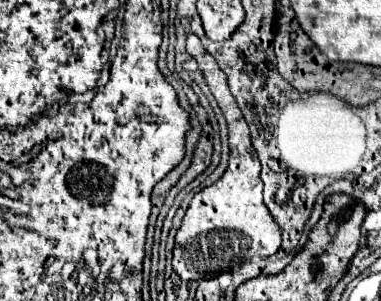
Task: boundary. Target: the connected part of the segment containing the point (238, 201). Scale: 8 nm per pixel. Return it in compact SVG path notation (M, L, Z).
M188 35L186 41L188 53L198 61L210 91L214 93L230 129L230 163L226 173L210 187L202 189L190 201L190 207L184 215L182 227L176 233L174 245L174 271L184 281L202 281L212 279L224 271L232 271L232 267L242 261L258 255L270 257L280 249L282 229L270 215L268 207L262 201L262 179L260 179L260 161L250 143L250 131L244 121L244 115L230 93L226 73L218 67L216 59L206 53L200 39L196 35Z

